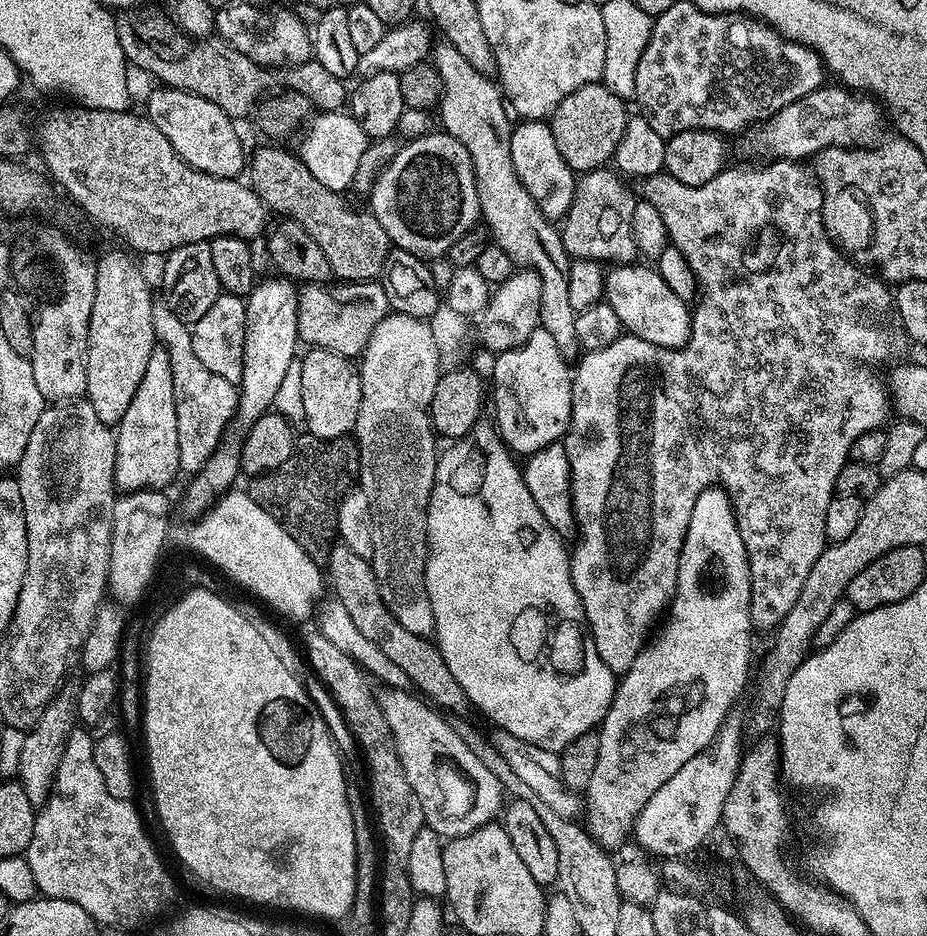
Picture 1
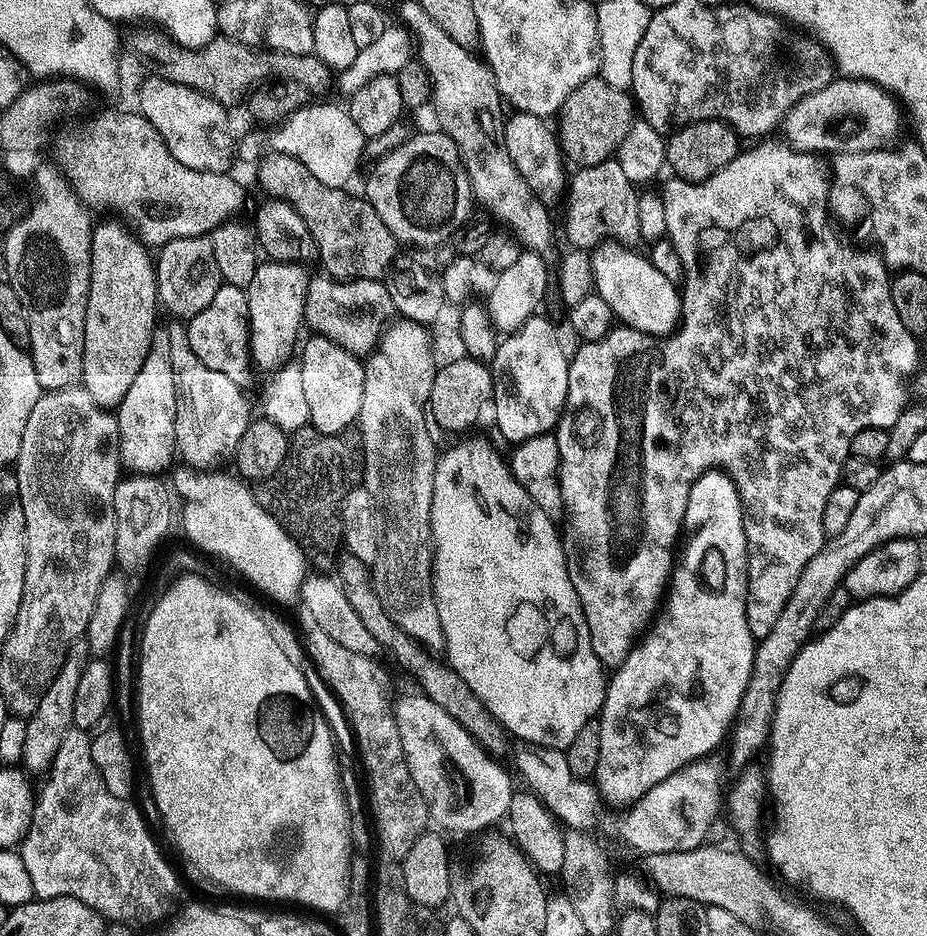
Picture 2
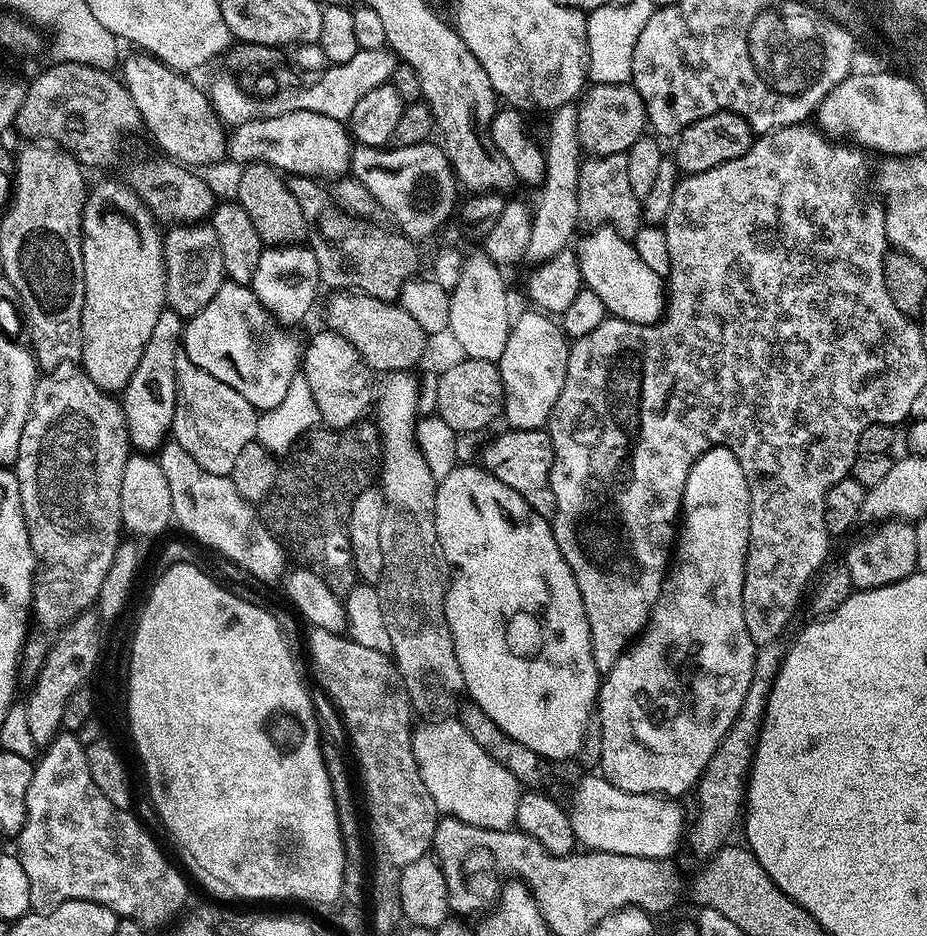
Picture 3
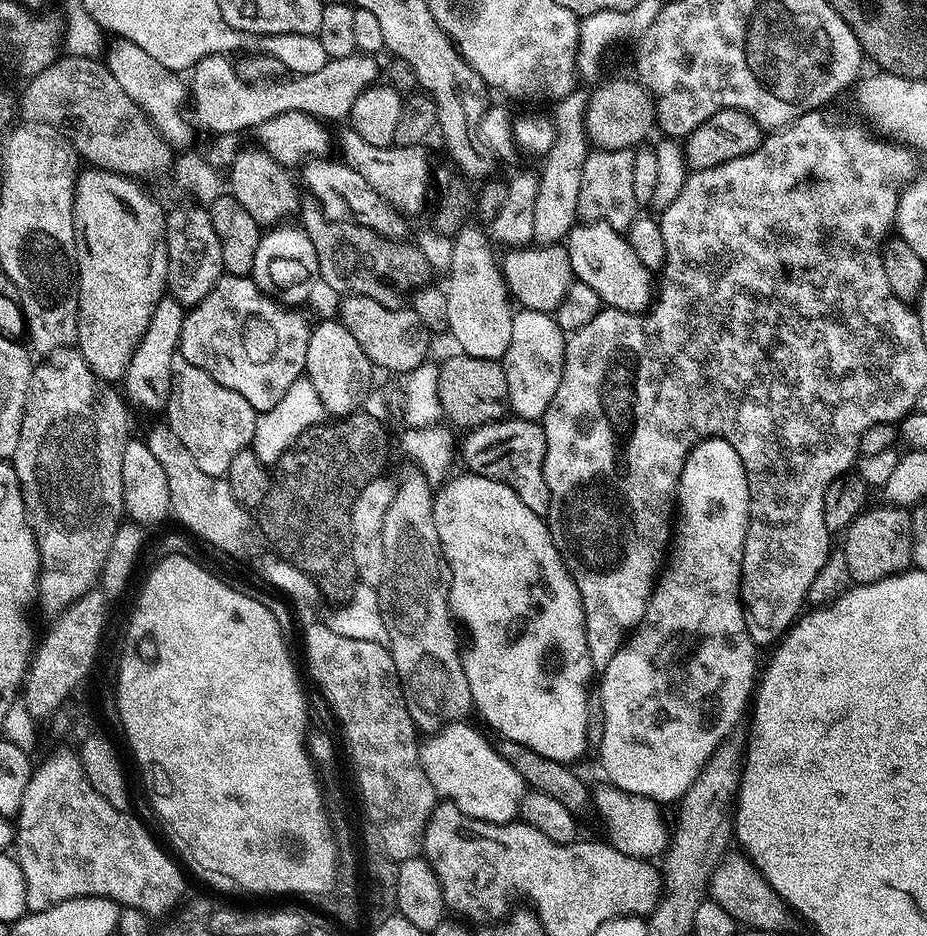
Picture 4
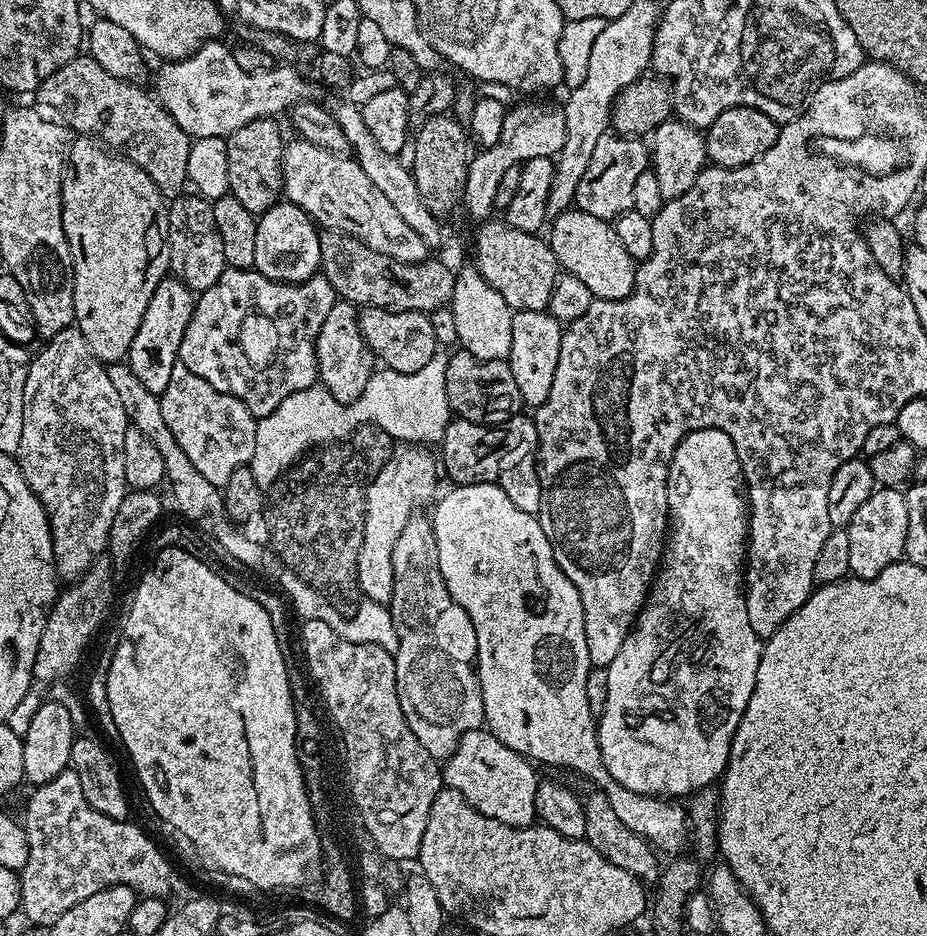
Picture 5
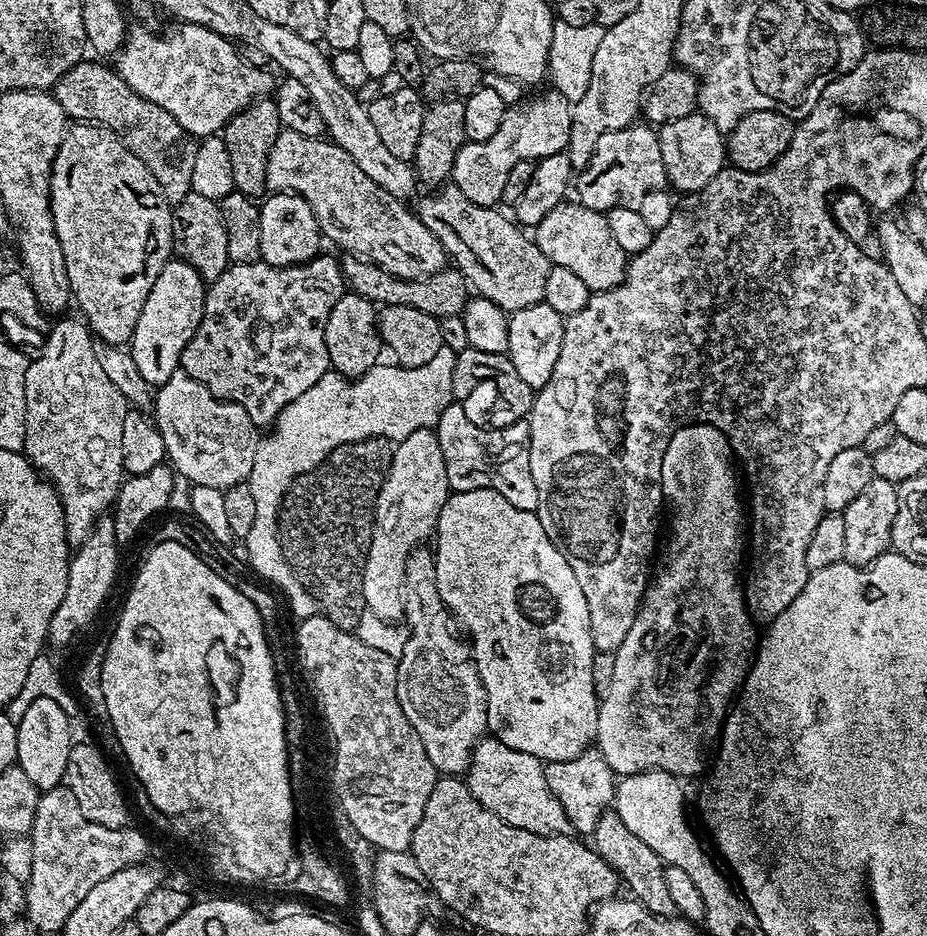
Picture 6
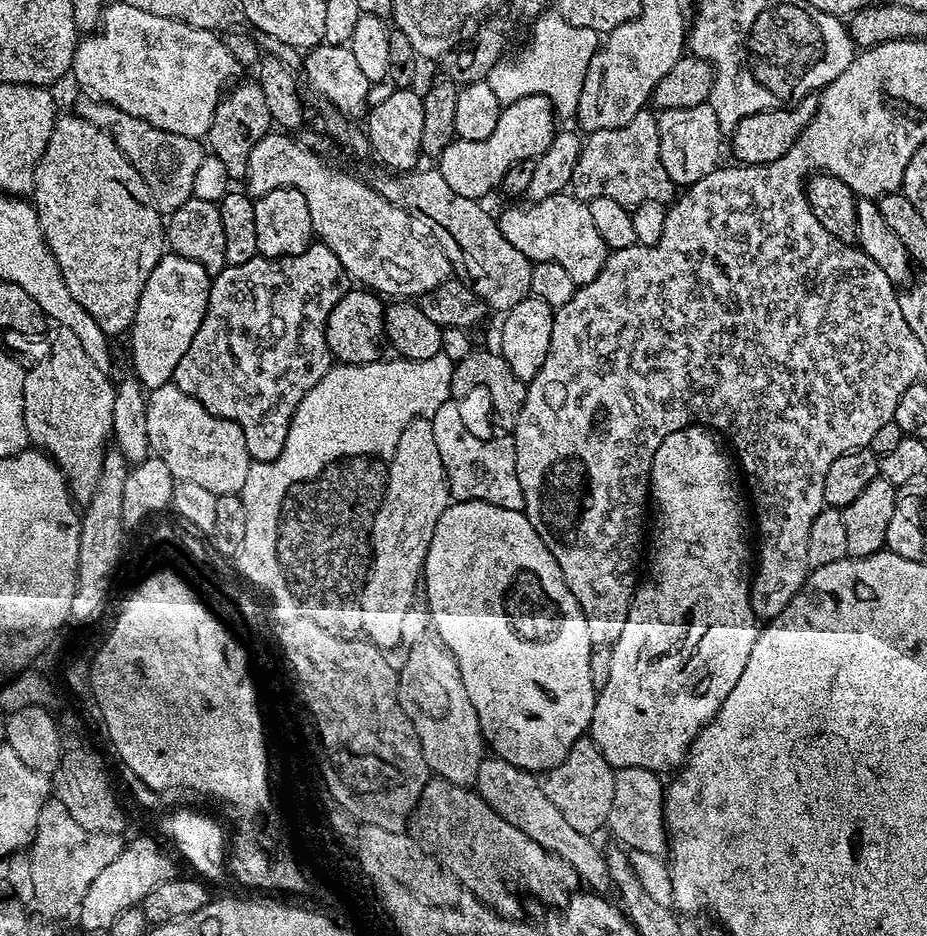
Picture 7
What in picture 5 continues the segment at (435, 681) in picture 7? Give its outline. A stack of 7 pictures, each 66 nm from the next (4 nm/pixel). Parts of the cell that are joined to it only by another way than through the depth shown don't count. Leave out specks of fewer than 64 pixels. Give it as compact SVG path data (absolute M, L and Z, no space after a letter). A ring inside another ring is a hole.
M414 514L408 519L406 526L402 526L402 534L398 534L398 542L394 542L394 590L386 607L397 631L398 646L394 655L402 714L410 730L414 730L414 738L418 738L418 742L430 750L437 762L443 762L460 745L462 734L484 724L480 682L474 667L478 638L474 622L470 622L466 610L453 602L442 578L442 566L438 566L438 542L432 533L431 519L427 515L420 515L424 514Z

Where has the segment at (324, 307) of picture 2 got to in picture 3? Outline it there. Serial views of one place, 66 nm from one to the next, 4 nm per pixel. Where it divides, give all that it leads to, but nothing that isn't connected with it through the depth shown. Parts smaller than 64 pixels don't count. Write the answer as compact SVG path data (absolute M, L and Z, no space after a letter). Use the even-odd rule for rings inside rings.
M347 290L337 291L328 300L328 324L327 327L333 332L342 334L358 350L358 354L368 363L369 368L376 374L387 374L415 369L415 364L424 356L424 347L430 344L429 337L424 335L422 326L406 314L399 303L379 300L368 296L364 292L350 292Z

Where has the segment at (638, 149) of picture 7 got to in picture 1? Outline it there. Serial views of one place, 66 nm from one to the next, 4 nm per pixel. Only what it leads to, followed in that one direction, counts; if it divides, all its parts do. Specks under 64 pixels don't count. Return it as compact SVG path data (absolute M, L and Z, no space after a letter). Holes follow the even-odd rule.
M608 166L583 173L577 179L574 202L564 215L559 229L569 257L597 262L612 260L608 262L617 263L631 263L637 259L636 243L632 238L632 219L637 197L634 192L632 196L624 182L625 177Z

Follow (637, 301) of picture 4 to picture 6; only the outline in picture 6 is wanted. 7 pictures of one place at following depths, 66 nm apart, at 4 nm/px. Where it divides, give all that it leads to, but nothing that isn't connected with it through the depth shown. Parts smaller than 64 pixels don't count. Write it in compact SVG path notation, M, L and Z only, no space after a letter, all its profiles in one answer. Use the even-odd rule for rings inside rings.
M565 202L554 206L534 229L538 250L546 254L549 265L566 266L586 282L589 293L605 292L624 280L624 270L629 257L618 246L614 234L610 234L608 217L595 212L579 202Z

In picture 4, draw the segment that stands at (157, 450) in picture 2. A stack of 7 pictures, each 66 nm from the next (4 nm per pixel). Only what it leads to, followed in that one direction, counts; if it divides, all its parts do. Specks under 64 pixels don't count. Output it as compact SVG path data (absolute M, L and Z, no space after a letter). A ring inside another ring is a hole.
M165 294L158 302L158 306L154 306L150 326L146 326L146 334L142 334L142 342L138 342L134 358L130 358L130 366L123 378L122 386L125 386L131 396L144 406L160 410L168 407L168 399L172 393L172 363L178 355L185 315L185 305L179 304L172 295Z

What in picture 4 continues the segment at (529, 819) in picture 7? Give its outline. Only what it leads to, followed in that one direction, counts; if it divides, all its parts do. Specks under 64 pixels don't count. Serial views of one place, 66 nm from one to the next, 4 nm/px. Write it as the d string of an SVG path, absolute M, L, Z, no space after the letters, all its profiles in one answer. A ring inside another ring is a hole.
M468 722L448 724L437 734L429 735L420 745L420 761L426 770L426 776L430 778L430 786L434 786L437 797L458 806L462 814L491 824L510 824L519 817L520 803L526 791L524 780L506 757L501 756L499 747L495 743L492 745L478 729L471 728Z

